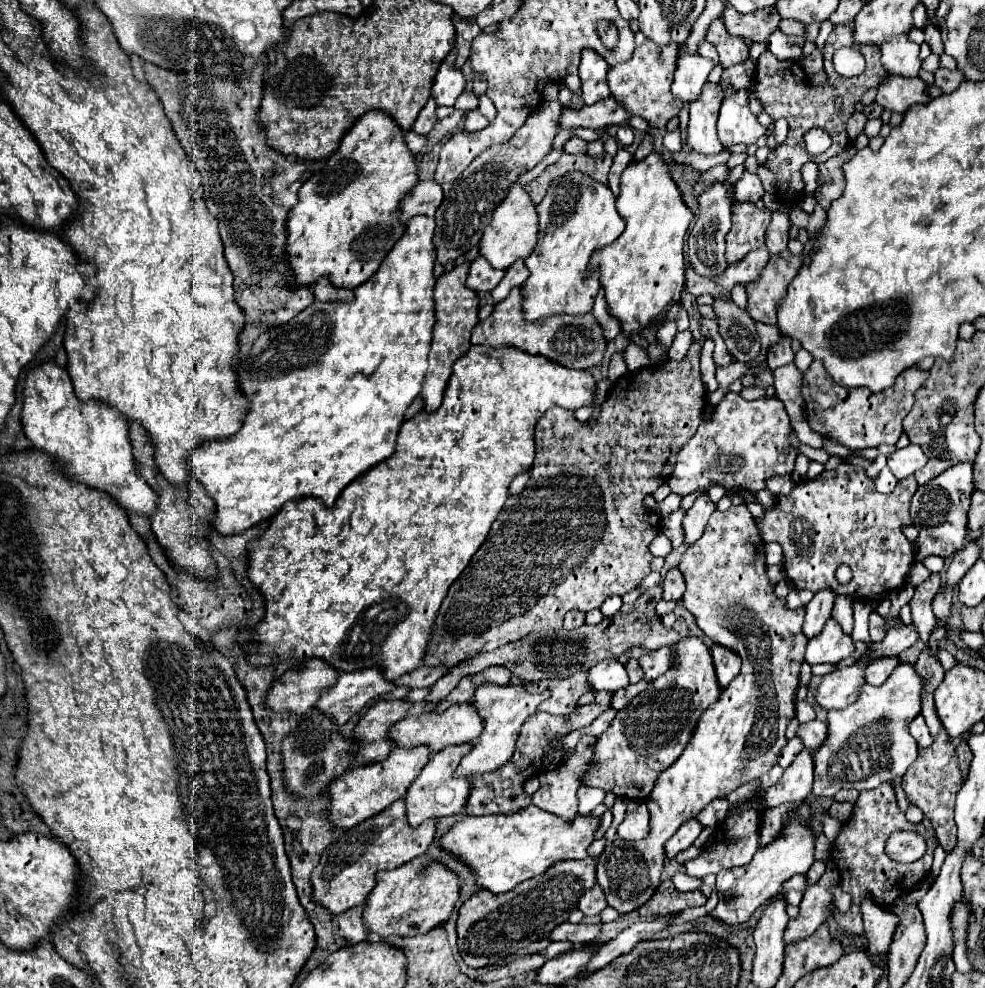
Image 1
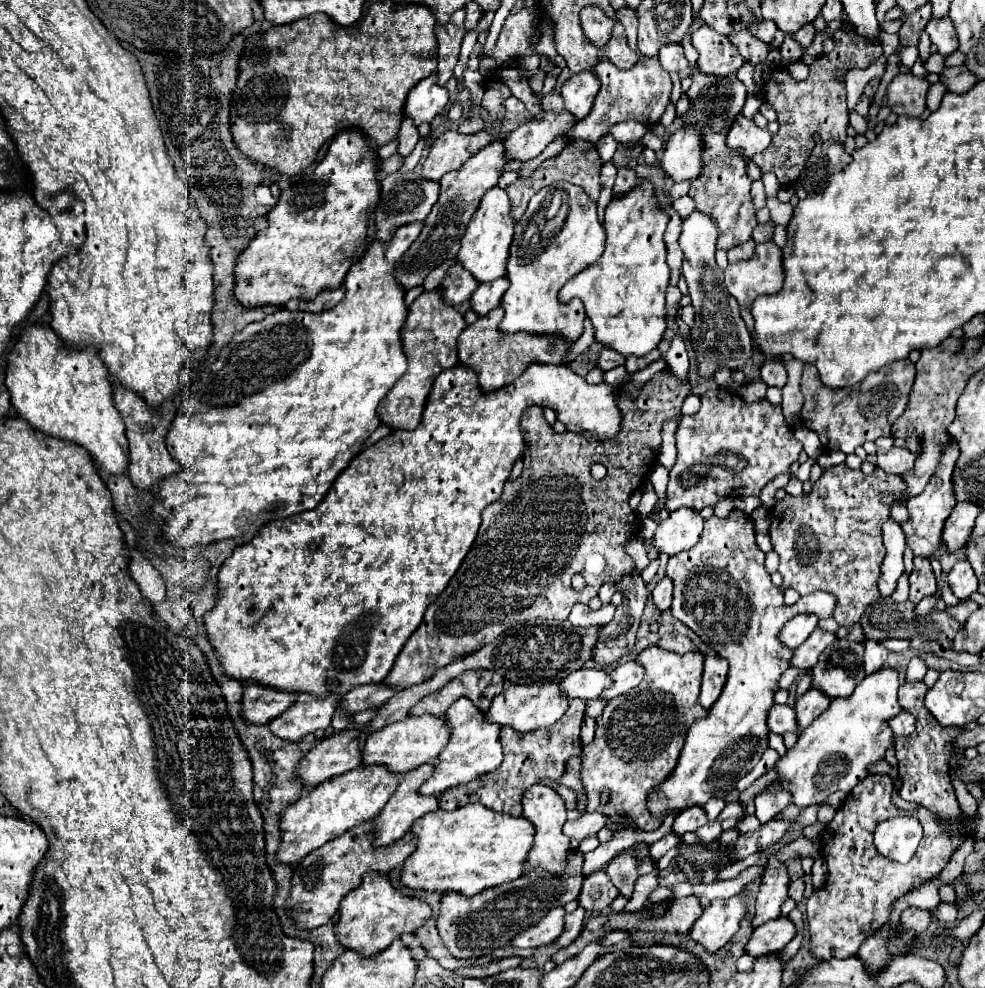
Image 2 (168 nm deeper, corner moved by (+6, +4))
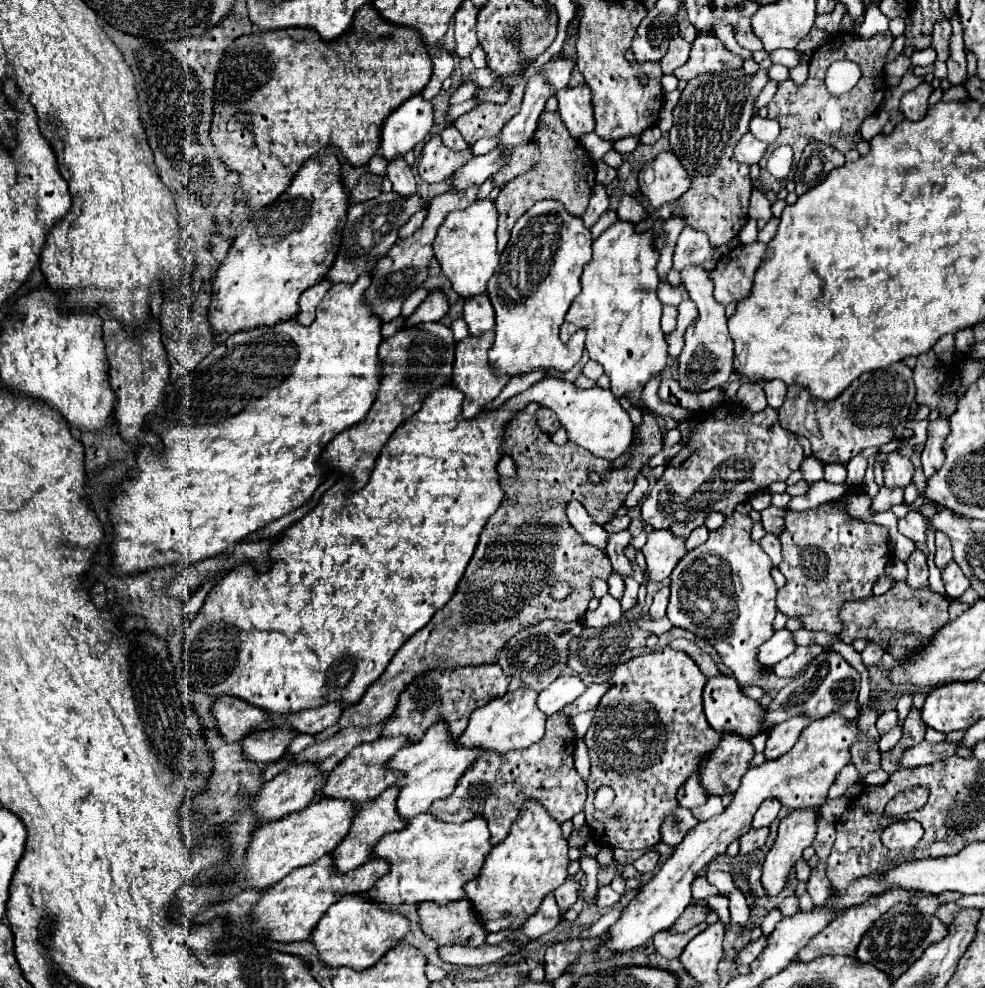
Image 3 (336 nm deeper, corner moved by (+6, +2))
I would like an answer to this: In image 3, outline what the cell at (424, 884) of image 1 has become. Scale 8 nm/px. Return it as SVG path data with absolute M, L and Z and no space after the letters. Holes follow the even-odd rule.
M348 896L334 902L328 912L320 918L314 932L310 934L310 942L318 950L320 960L330 968L348 966L354 970L366 970L376 964L392 946L396 946L410 930L410 924L404 916L388 910L380 910L372 906L372 902L364 896Z

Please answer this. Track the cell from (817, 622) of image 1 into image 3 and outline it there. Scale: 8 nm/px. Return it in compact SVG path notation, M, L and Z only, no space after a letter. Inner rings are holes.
M782 628L782 630L774 632L772 638L760 646L756 660L764 668L774 668L782 658L786 658L788 654L792 654L794 648L796 648L796 644L792 640L792 632L788 632L786 628Z

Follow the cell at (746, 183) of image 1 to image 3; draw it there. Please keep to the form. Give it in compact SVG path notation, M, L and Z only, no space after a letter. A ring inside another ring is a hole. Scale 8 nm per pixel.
M754 190L752 192L752 198L750 198L750 218L758 220L770 220L772 218L772 210L770 210L770 200L760 192L760 190Z

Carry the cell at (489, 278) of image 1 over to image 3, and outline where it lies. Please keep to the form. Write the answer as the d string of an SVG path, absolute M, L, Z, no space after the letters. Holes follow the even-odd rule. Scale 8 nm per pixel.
M430 292L430 296L416 308L416 312L406 318L404 328L418 326L420 322L438 322L448 312L448 308L450 304L442 292Z

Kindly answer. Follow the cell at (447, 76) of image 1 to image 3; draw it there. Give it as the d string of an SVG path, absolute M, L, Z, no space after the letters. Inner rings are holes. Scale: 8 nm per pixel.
M412 96L398 110L394 110L380 130L380 154L386 162L404 156L432 128L432 104L420 96Z

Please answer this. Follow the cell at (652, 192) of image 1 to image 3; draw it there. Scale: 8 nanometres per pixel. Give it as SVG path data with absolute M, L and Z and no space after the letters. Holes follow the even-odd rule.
M618 220L612 224L594 244L592 244L592 260L584 266L580 276L582 292L572 302L564 324L560 326L560 340L568 342L570 336L584 328L586 330L586 350L590 360L598 362L604 368L604 374L610 378L610 390L616 398L628 398L632 406L640 410L648 410L648 406L642 402L642 390L646 382L652 376L658 376L658 372L664 370L668 360L668 344L664 340L664 332L660 328L660 316L662 316L662 302L656 296L656 288L660 284L656 262L658 252L652 246L654 232L636 234L632 222Z

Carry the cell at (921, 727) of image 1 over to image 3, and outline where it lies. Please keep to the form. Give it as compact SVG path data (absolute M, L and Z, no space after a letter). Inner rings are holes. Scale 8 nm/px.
M896 710L882 712L880 718L878 718L878 732L880 732L880 734L886 734L886 732L890 732L896 724L898 724L898 712L896 712Z

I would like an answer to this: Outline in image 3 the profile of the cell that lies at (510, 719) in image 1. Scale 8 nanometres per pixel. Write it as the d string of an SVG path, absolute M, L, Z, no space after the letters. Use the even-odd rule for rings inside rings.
M442 722L432 726L418 744L408 744L398 750L388 760L386 768L404 776L396 782L400 788L396 798L396 812L400 814L400 818L410 820L416 814L426 812L434 800L448 798L448 794L452 794L452 790L456 788L460 774L464 774L464 768L468 768L478 756L480 754L476 754L476 750L456 750L454 738L448 738L448 730Z

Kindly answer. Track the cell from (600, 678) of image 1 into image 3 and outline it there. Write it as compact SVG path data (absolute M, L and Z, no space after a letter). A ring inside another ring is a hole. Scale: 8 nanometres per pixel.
M560 676L538 694L536 704L546 716L552 716L554 712L560 712L566 704L574 702L584 690L586 686L578 676Z

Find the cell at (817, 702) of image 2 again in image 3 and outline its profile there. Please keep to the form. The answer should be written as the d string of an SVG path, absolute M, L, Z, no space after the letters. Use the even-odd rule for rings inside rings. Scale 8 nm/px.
M790 718L788 722L772 728L768 732L768 740L766 740L766 748L764 748L764 756L766 760L776 760L782 754L786 754L794 742L798 740L800 732L808 726L808 718Z

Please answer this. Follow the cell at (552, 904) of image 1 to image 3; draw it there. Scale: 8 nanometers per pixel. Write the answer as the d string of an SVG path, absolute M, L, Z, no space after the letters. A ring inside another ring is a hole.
M434 902L418 904L418 918L422 932L440 942L460 942L462 946L482 946L486 930L472 918L468 902L448 902L444 906Z

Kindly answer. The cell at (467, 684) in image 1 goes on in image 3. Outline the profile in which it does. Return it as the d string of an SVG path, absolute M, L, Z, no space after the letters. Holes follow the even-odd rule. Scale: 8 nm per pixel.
M498 664L462 666L462 668L436 668L414 678L406 690L398 696L398 704L384 724L380 736L406 736L410 742L420 742L426 730L436 722L446 722L452 738L458 738L476 706L488 704L492 698L500 698L508 692L510 678Z

